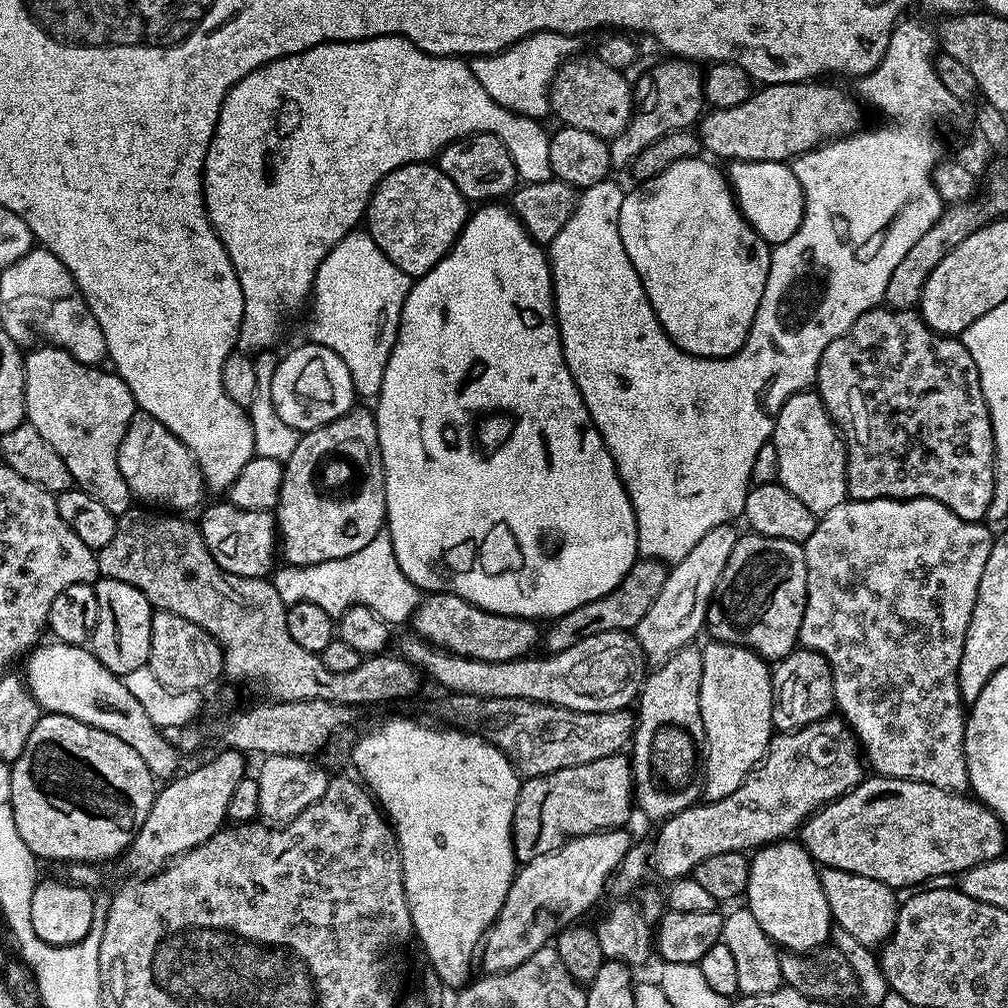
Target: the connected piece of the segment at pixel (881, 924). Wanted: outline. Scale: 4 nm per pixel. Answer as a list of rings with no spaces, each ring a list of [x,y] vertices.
[[[821,867],[819,873],[835,927],[865,946],[883,945],[896,925],[897,893],[874,878],[866,878],[866,874],[850,874],[846,870],[826,867]]]

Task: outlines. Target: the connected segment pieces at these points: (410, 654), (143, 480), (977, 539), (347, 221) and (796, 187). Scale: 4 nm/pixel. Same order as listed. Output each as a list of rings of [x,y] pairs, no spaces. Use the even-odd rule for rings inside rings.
[[[607,632],[594,634],[590,638],[582,638],[574,646],[561,652],[544,654],[539,660],[536,654],[521,656],[519,660],[510,662],[484,662],[478,658],[466,658],[445,648],[439,648],[415,634],[407,634],[400,640],[398,654],[406,662],[410,662],[425,677],[428,676],[436,684],[441,684],[448,694],[462,696],[481,696],[481,698],[522,698],[537,700],[543,704],[553,704],[559,708],[569,708],[575,712],[613,712],[619,708],[627,709],[628,703],[639,697],[641,687],[646,679],[646,657],[640,648],[635,635],[627,632]]]
[[[137,409],[118,448],[118,468],[133,499],[150,508],[174,512],[192,509],[206,492],[204,476],[187,446],[153,415]]]
[[[919,496],[913,500],[843,500],[834,510],[823,513],[817,519],[814,534],[804,541],[804,557],[808,571],[806,610],[802,614],[799,643],[805,648],[821,652],[832,671],[832,698],[834,708],[845,724],[852,729],[867,767],[875,775],[902,778],[914,782],[926,782],[947,792],[969,791],[968,767],[964,753],[964,722],[966,705],[960,699],[958,686],[958,662],[962,662],[962,646],[966,642],[966,630],[970,626],[970,614],[978,598],[978,582],[982,570],[986,570],[986,558],[994,539],[988,533],[989,525],[975,520],[963,520],[942,502]]]
[[[375,36],[369,40],[332,40],[329,44],[319,44],[307,48],[305,52],[272,60],[269,64],[263,64],[261,68],[246,74],[246,78],[237,82],[222,102],[222,110],[218,114],[216,129],[204,159],[204,208],[208,211],[208,221],[212,223],[216,237],[222,242],[238,274],[238,282],[244,295],[244,313],[240,330],[236,333],[235,347],[249,354],[259,354],[273,347],[272,343],[284,332],[284,323],[287,322],[288,315],[303,300],[305,303],[309,299],[322,258],[326,258],[326,254],[330,254],[335,244],[359,225],[356,224],[359,220],[361,223],[365,219],[372,192],[380,180],[386,178],[386,174],[407,164],[431,161],[439,157],[447,144],[481,132],[498,138],[502,146],[506,146],[516,167],[517,177],[523,183],[546,182],[553,179],[553,174],[550,166],[550,132],[542,125],[544,124],[539,119],[512,112],[506,106],[499,105],[494,98],[490,98],[490,94],[482,88],[482,83],[478,82],[478,78],[471,72],[467,59],[458,56],[431,56],[430,53],[414,46],[414,42],[410,42],[404,36]]]
[[[733,160],[727,165],[726,175],[732,186],[732,195],[746,222],[770,246],[786,242],[804,217],[804,195],[798,178],[787,163],[754,162],[753,160]]]

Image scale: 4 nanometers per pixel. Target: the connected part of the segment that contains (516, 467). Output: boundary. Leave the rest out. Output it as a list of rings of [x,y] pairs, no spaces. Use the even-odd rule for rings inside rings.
[[[488,202],[483,206],[477,207],[480,209],[477,212],[475,209],[469,215],[468,220],[464,223],[464,228],[460,232],[460,237],[454,242],[454,246],[450,251],[425,276],[419,277],[413,283],[412,289],[408,292],[406,302],[402,306],[398,334],[396,335],[390,358],[386,362],[386,374],[382,378],[380,394],[375,401],[375,404],[377,404],[376,408],[374,407],[374,415],[376,417],[380,453],[382,454],[382,466],[384,467],[384,481],[386,482],[386,510],[388,511],[386,531],[388,531],[392,539],[394,558],[398,558],[398,566],[402,566],[402,574],[406,574],[406,578],[410,578],[410,582],[414,582],[414,586],[425,593],[453,592],[466,602],[470,602],[482,610],[490,610],[494,614],[521,616],[527,620],[540,622],[543,621],[543,616],[555,618],[574,610],[578,606],[582,606],[586,602],[590,602],[594,598],[602,598],[610,590],[614,590],[614,586],[618,586],[618,582],[622,582],[622,578],[626,578],[626,574],[638,559],[636,551],[636,519],[634,518],[634,506],[626,494],[624,484],[620,480],[614,458],[610,454],[602,434],[598,434],[598,430],[586,410],[582,394],[576,385],[576,379],[572,376],[572,370],[566,366],[566,358],[562,354],[560,327],[556,325],[556,303],[552,297],[552,271],[548,265],[548,253],[541,245],[530,238],[530,234],[524,229],[519,218],[514,215],[511,207],[504,205],[503,208],[502,205],[503,203],[500,202]]]

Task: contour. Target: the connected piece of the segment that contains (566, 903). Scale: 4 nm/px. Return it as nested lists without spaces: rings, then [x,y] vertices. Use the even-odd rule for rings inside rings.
[[[605,828],[602,832],[591,832],[585,836],[574,836],[565,840],[564,845],[555,848],[550,854],[542,854],[538,858],[521,863],[512,880],[510,890],[506,894],[506,902],[502,902],[502,910],[496,915],[496,921],[484,933],[478,948],[478,964],[484,967],[485,973],[514,970],[514,966],[522,966],[530,954],[549,947],[550,941],[561,928],[579,921],[580,916],[600,895],[604,887],[609,887],[615,877],[616,869],[626,858],[630,841],[624,830]]]

